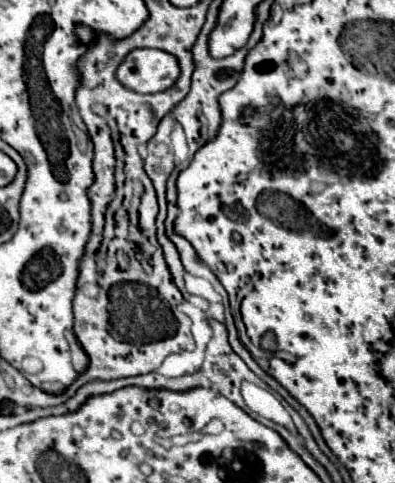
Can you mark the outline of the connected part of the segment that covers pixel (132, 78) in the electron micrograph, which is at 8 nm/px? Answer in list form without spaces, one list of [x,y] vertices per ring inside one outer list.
[[[132,50],[118,66],[118,80],[140,94],[154,94],[174,86],[180,74],[178,60],[164,50]]]

